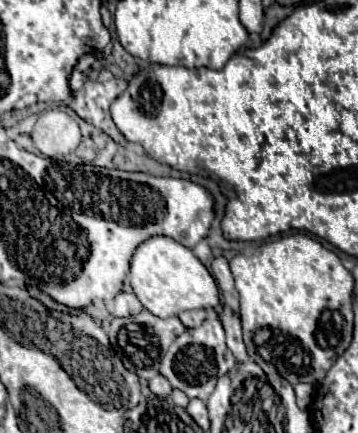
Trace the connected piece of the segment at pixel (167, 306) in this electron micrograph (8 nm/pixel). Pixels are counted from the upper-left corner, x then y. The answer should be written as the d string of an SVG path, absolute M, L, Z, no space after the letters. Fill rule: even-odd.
M154 236L138 246L130 262L130 284L144 308L160 318L170 318L184 310L210 310L220 306L218 286L206 266L192 254L192 250L166 236Z

